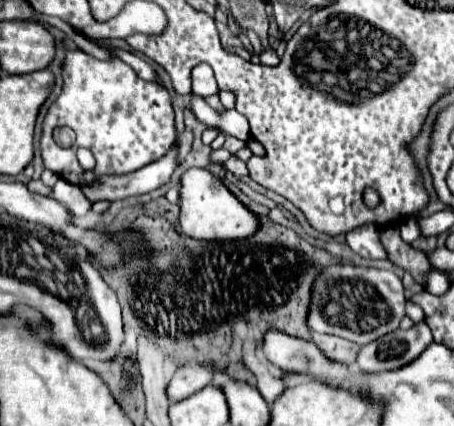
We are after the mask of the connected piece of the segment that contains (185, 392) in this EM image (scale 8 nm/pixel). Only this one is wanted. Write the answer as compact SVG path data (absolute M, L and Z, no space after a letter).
M182 365L176 369L176 373L172 375L170 383L168 383L168 399L178 403L190 395L194 395L196 391L204 389L206 385L210 385L212 381L212 371L206 365Z

